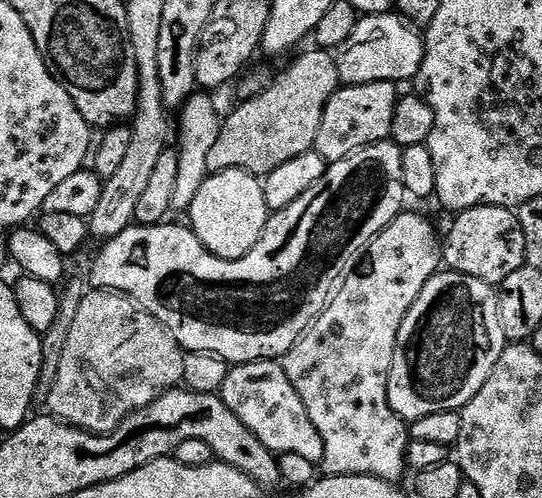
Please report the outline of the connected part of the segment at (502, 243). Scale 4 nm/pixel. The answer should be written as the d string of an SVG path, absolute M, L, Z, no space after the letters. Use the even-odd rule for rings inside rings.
M479 205L455 214L448 234L442 237L442 261L453 273L482 279L499 287L514 271L525 266L526 240L517 214L506 207Z

